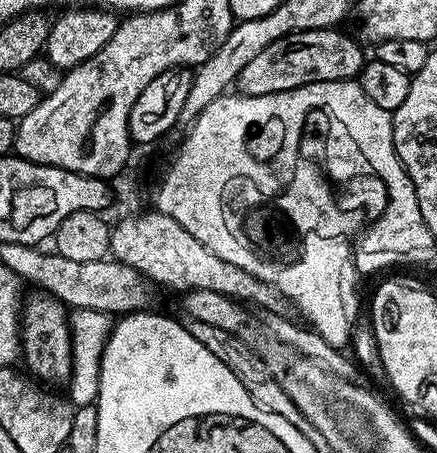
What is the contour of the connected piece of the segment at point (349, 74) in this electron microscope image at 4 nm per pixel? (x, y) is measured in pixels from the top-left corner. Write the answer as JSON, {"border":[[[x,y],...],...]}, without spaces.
{"border":[[[338,27],[301,30],[285,38],[277,38],[261,54],[257,54],[241,70],[237,81],[240,96],[264,96],[281,94],[285,90],[300,88],[313,82],[326,80],[355,80],[363,69],[365,55],[363,48],[351,36],[339,32]]]}

